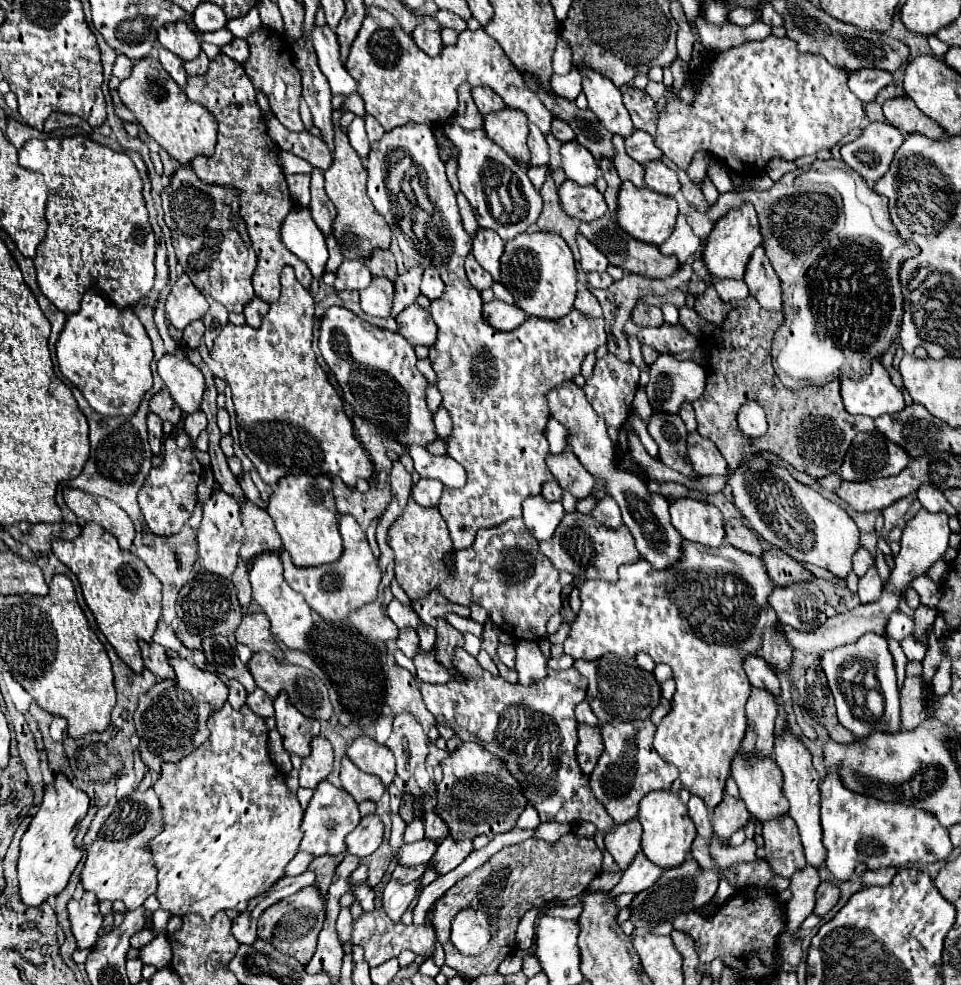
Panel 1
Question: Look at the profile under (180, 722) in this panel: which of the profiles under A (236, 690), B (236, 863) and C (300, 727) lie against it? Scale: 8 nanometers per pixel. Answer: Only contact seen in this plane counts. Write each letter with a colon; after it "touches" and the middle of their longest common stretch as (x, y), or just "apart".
A: touches (228, 693)
B: touches (199, 746)
C: apart

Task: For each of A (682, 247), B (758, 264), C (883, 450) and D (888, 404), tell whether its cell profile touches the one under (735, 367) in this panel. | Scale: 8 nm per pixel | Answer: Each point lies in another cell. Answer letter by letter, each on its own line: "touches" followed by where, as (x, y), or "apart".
A: apart
B: touches (762, 305)
C: touches (850, 445)
D: touches (846, 409)

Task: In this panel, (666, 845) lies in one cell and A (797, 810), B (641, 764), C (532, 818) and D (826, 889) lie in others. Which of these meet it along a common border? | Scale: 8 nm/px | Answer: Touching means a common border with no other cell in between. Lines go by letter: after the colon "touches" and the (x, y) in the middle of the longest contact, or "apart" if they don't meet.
A: apart
B: touches (644, 795)
C: apart
D: apart

